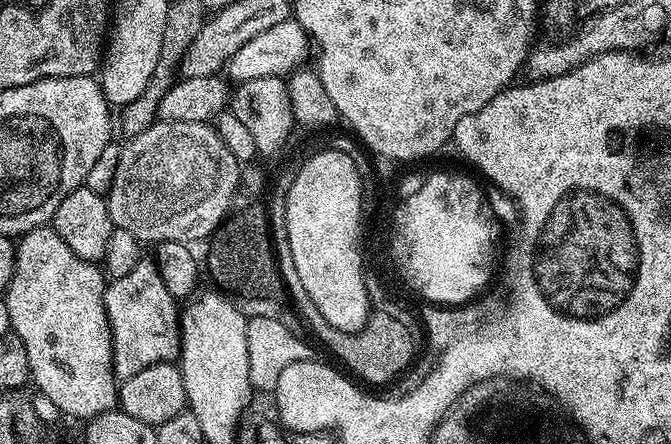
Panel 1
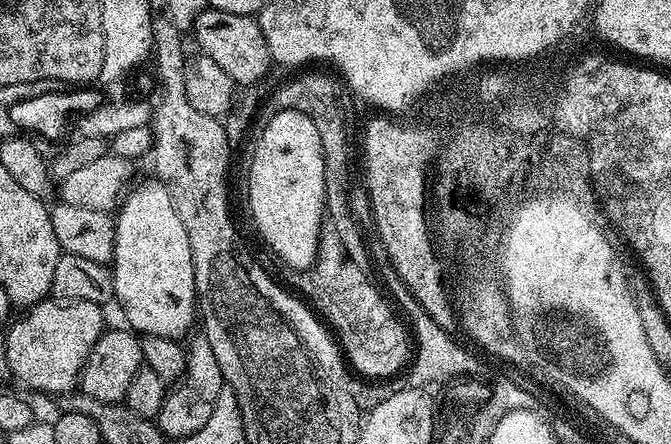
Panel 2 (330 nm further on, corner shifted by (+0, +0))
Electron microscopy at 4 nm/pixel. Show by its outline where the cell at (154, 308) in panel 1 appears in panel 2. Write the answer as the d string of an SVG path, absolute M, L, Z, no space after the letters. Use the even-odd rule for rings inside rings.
M45 298L20 314L20 317L17 315L7 325L8 333L3 333L2 336L6 342L6 362L10 362L11 379L25 384L28 388L33 388L36 392L61 394L73 391L80 383L80 372L84 369L84 363L94 342L98 342L100 335L106 331L104 311L105 309L101 305L94 302Z

